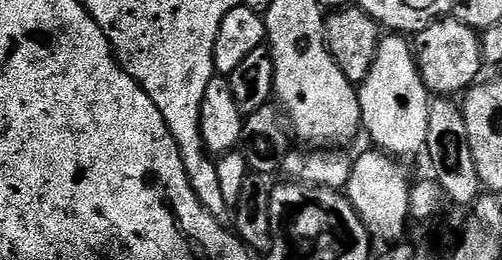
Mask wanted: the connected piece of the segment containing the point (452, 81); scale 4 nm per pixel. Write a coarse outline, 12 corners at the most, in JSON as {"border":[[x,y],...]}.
{"border":[[454,16],[414,35],[421,80],[462,95],[485,66],[479,34]]}

